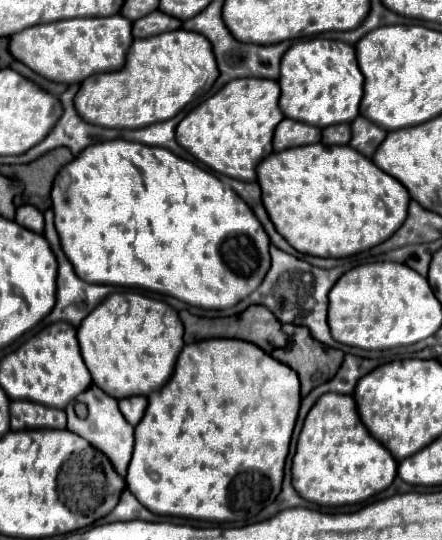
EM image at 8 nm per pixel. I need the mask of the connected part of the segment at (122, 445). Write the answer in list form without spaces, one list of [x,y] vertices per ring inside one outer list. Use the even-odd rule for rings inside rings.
[[[93,384],[91,388],[87,388],[87,392],[81,392],[71,404],[67,404],[65,412],[67,412],[67,430],[83,436],[89,444],[95,444],[95,448],[99,448],[103,454],[111,456],[111,462],[115,464],[115,468],[119,468],[119,472],[123,472],[123,476],[125,476],[125,470],[127,470],[127,464],[129,464],[131,452],[133,452],[133,426],[127,424],[123,414],[119,412],[117,400]],[[77,402],[83,402],[87,406],[87,418],[79,418],[75,414]]]

